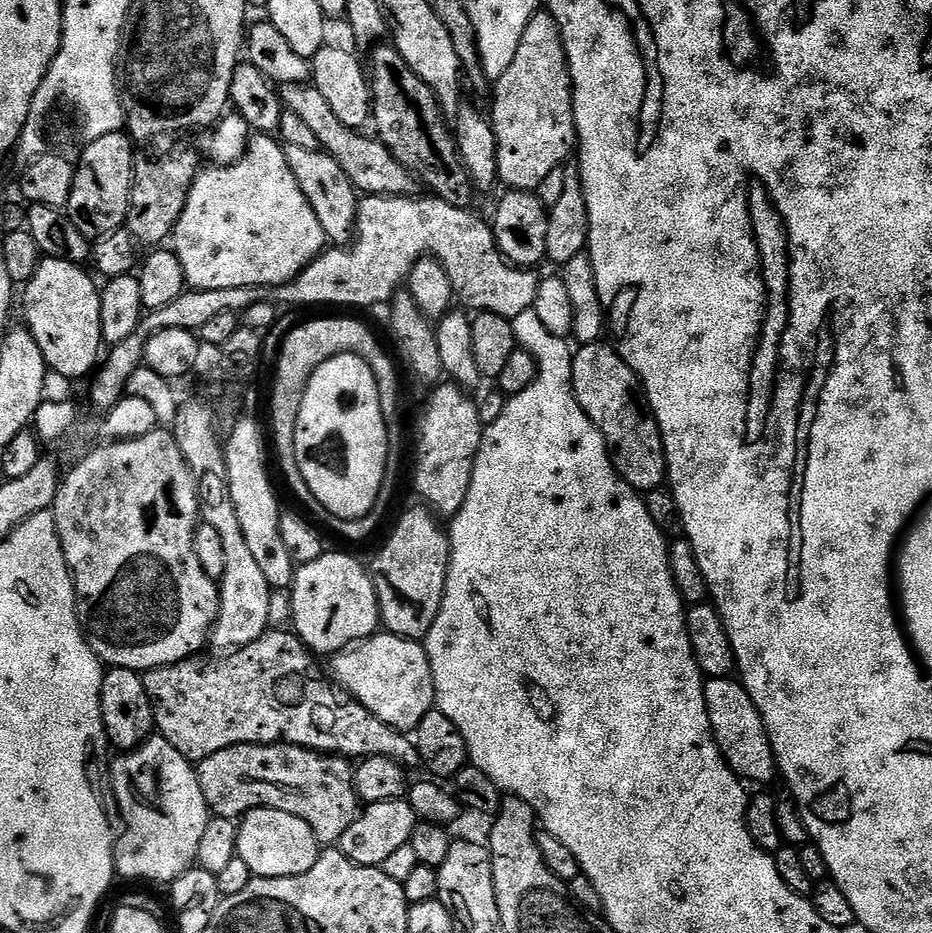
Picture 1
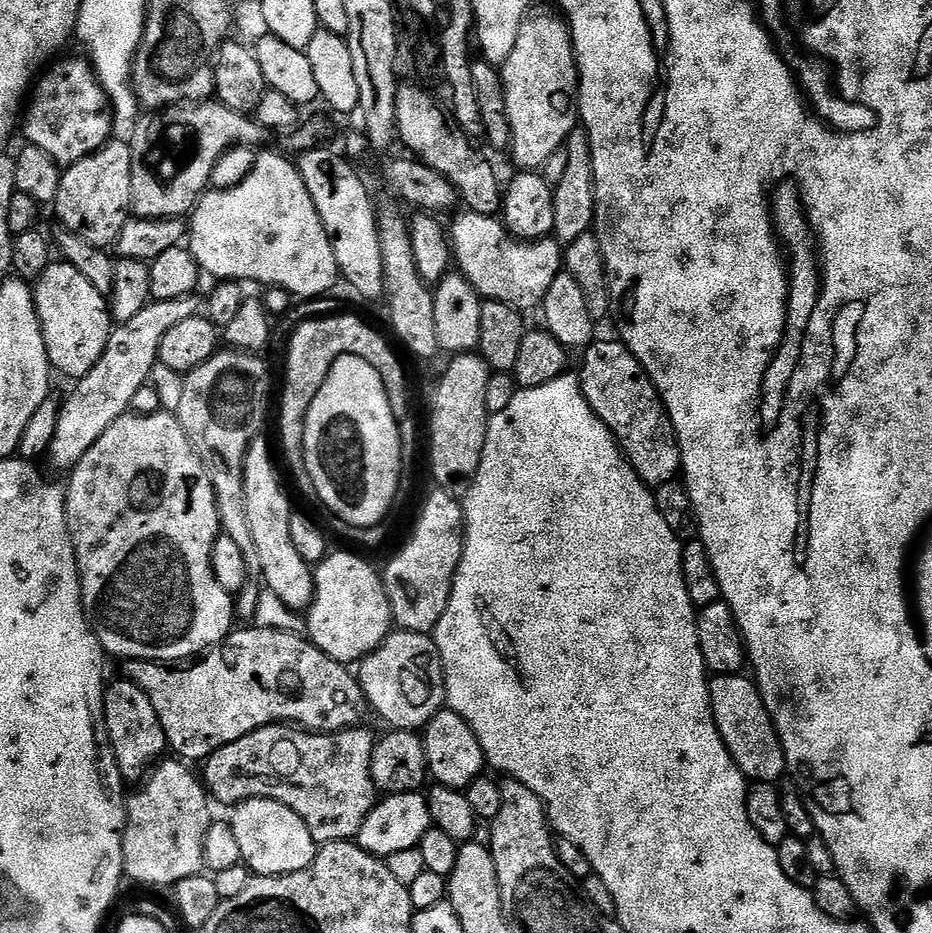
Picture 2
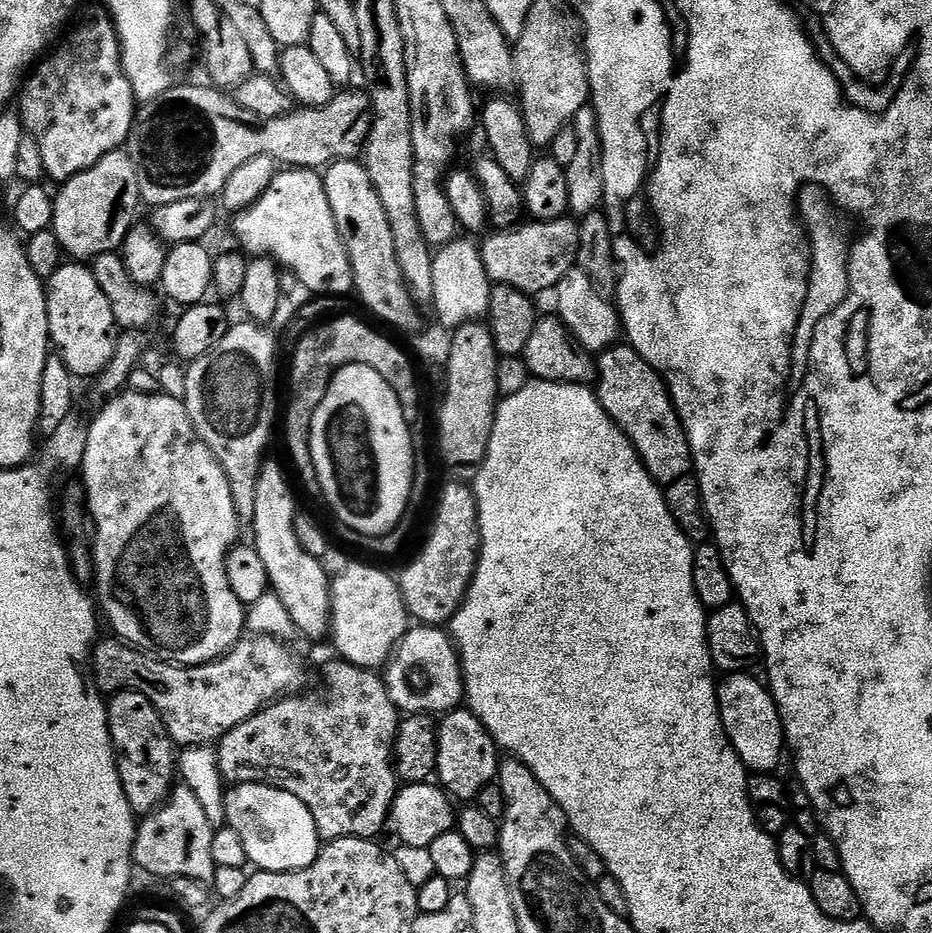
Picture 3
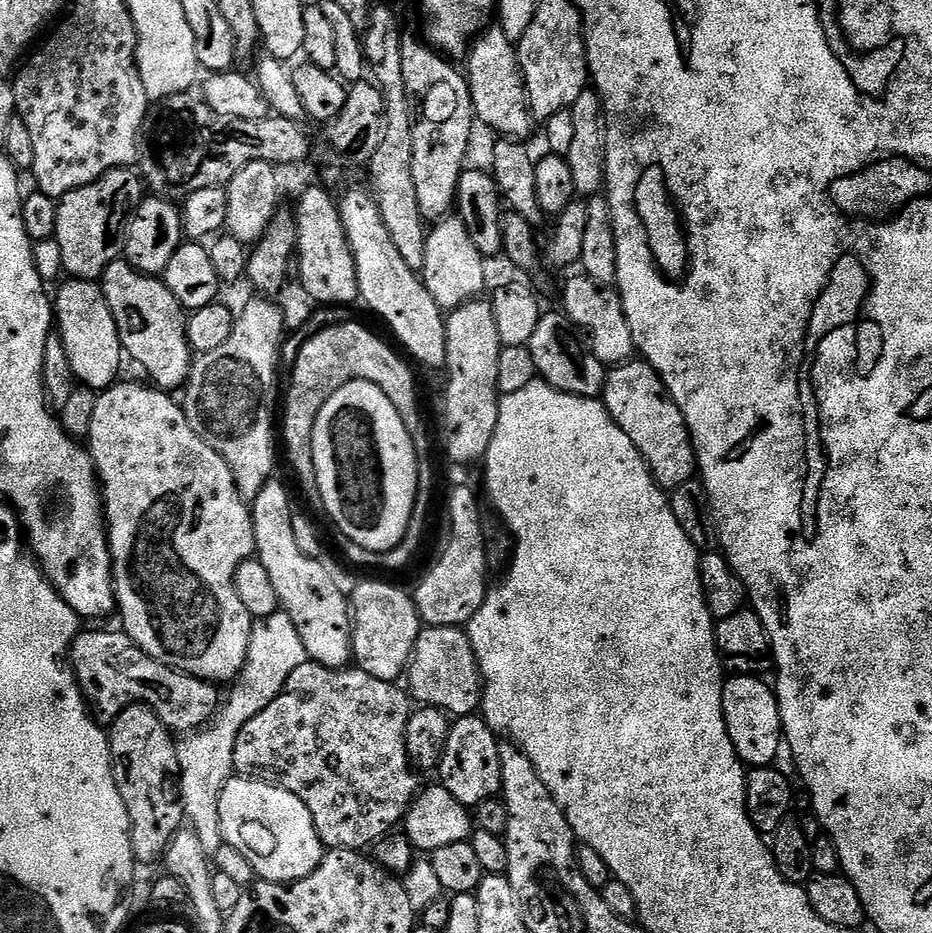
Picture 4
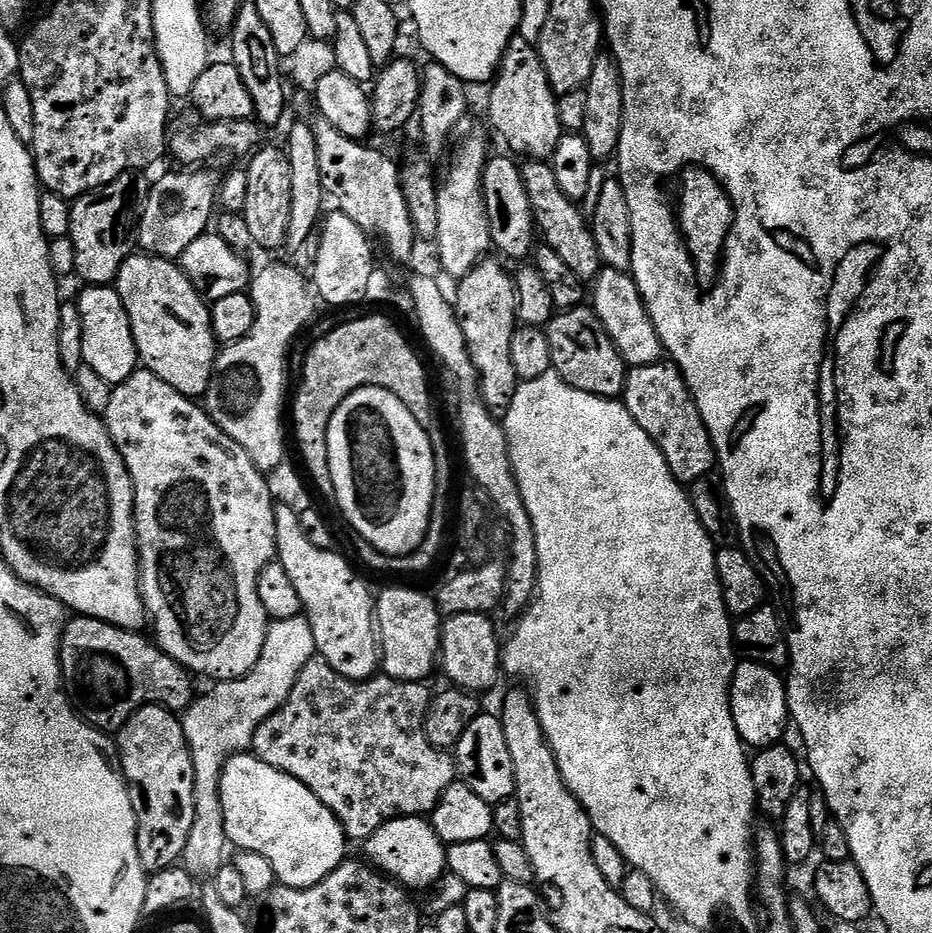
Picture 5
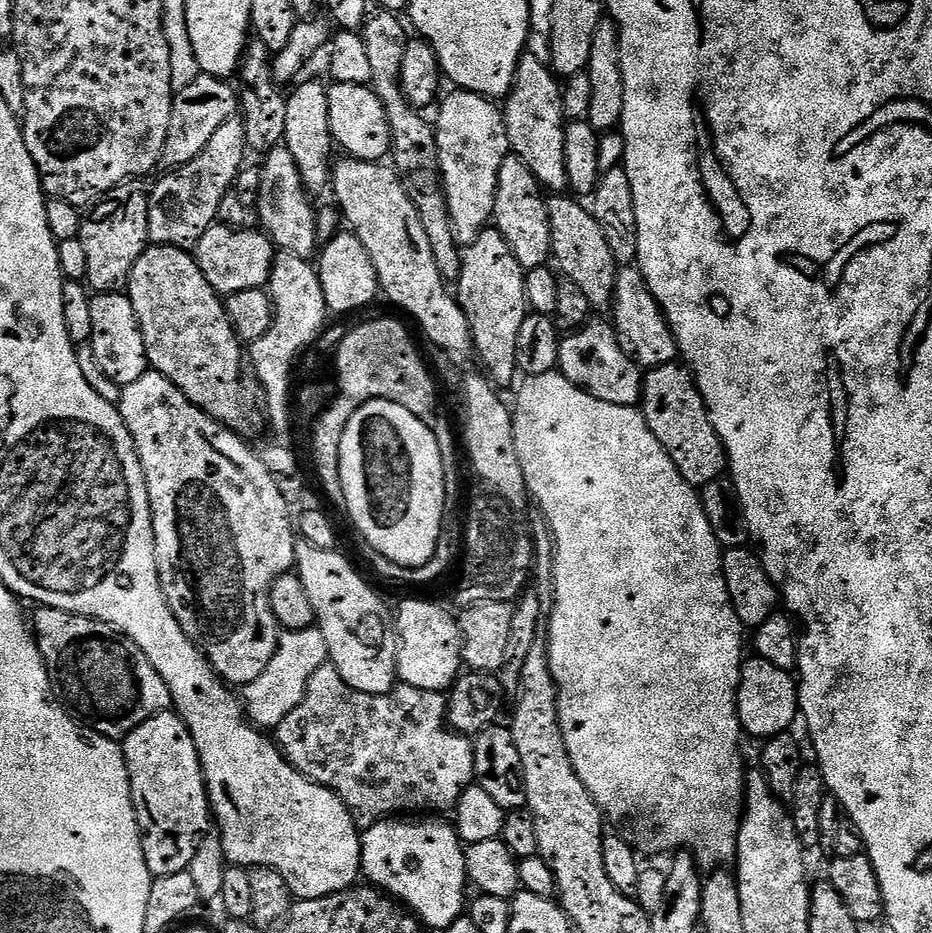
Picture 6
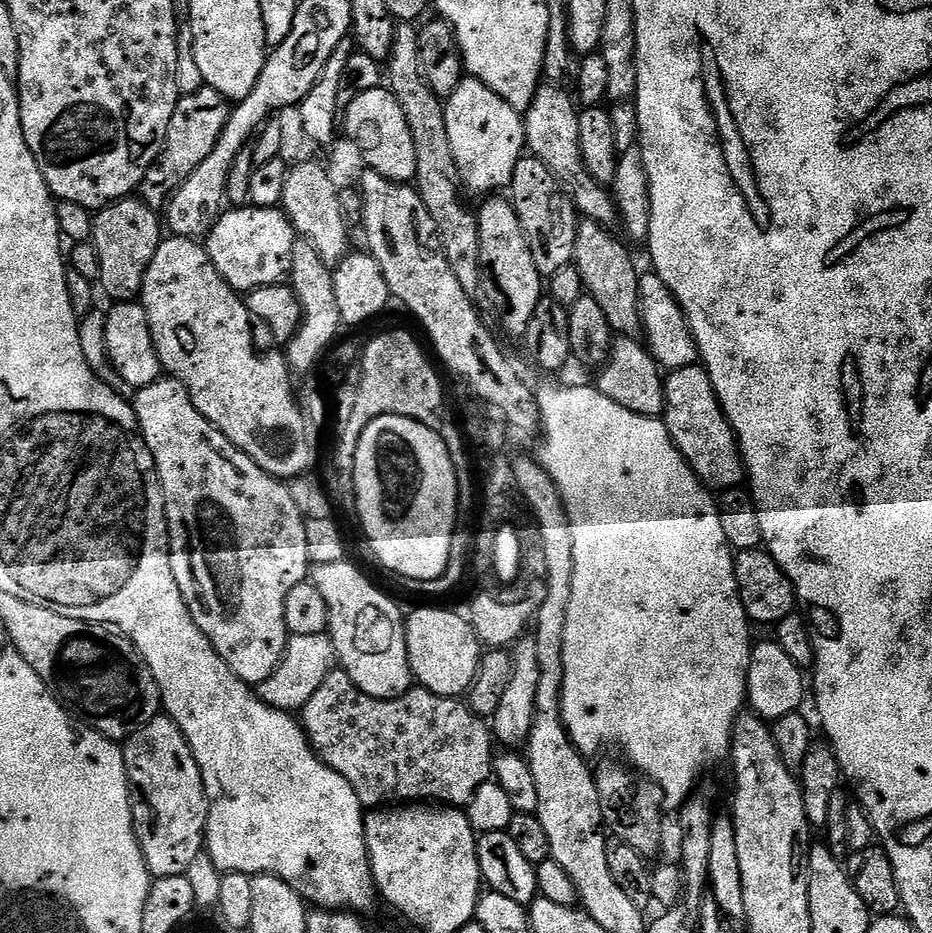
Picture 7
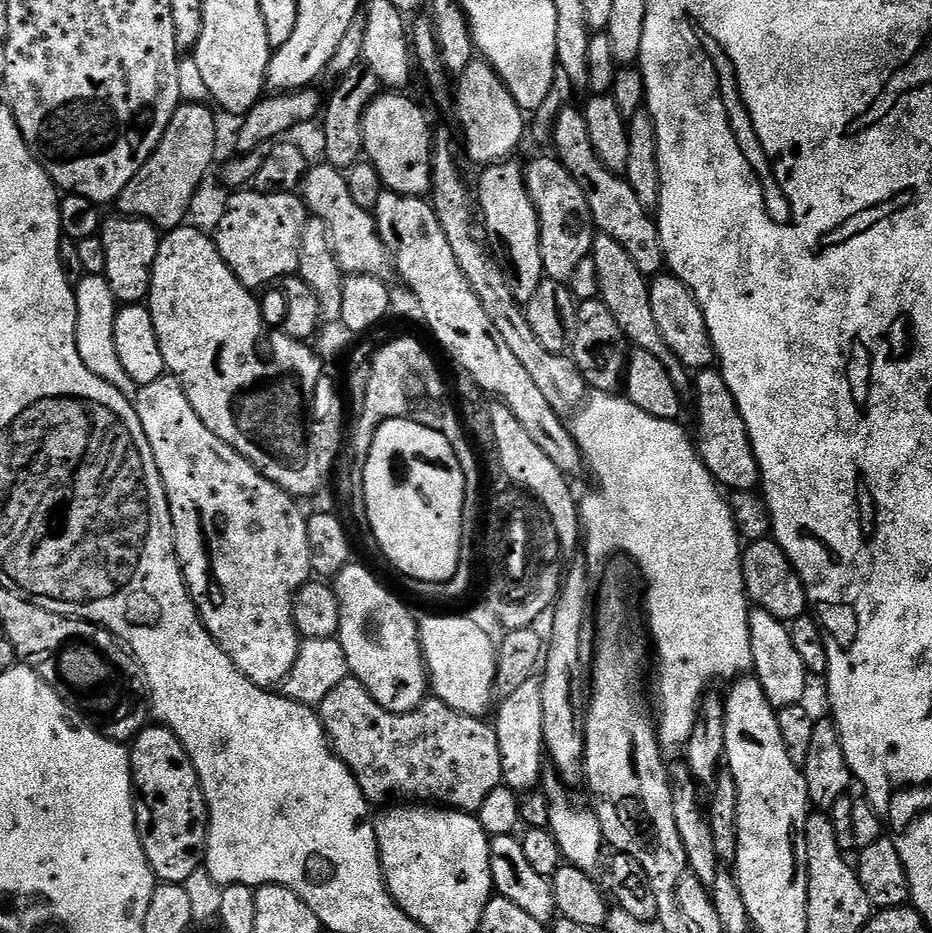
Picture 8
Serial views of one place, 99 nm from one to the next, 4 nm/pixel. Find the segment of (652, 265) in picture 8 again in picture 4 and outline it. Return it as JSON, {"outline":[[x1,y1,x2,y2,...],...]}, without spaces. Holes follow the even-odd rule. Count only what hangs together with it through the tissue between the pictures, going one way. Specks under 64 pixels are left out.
{"outline":[[492,26,485,36,477,35,467,53,466,79,472,95,472,111,475,119,489,124,498,134,510,138,526,138,532,132,534,117,528,106,528,89,520,68,517,45,498,26]]}

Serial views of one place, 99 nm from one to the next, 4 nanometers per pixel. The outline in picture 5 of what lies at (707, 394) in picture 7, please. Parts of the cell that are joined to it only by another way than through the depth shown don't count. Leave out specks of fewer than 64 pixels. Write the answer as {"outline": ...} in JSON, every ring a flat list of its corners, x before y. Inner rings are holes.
{"outline":[[661,362,631,369,626,378,622,403,634,422,638,422,638,426,642,426,642,430,646,430,649,438,656,443,674,478,681,484,690,486,717,467,712,439,679,368]]}

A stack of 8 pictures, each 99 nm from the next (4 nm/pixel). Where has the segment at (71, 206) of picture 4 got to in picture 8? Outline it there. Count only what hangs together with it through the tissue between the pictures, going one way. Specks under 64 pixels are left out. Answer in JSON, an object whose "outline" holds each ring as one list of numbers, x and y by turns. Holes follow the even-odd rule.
{"outline":[[113,214,109,220,107,217,103,221,98,235,106,250,106,270,103,277,117,301,121,305,147,301,152,281,152,267,158,258,162,239,156,225,148,220,141,220,139,216]]}

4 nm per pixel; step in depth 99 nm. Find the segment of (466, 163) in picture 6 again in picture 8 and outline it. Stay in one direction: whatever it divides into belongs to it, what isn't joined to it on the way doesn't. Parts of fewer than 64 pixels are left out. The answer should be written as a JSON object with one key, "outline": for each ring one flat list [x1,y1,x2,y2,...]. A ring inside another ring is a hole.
{"outline":[[473,58,470,66,466,66,464,72,459,73,460,89,454,92,454,109,460,119,460,128,464,131,464,148,468,156,479,166,501,163,513,155,512,151,520,144,524,136,525,113,521,112,518,102,510,94,510,90,500,80,499,74,493,70,492,65,483,58]]}

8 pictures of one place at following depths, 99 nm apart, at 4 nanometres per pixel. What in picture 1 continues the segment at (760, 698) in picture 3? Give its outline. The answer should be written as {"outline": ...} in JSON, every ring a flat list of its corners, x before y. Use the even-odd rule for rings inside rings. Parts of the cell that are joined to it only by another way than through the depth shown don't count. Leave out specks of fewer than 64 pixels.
{"outline":[[708,678,704,682,704,697,708,711,708,725,712,727,712,739,716,741,728,767,741,781,753,780,756,784,768,784,777,779,776,759,768,741,762,718,744,685,736,678]]}

